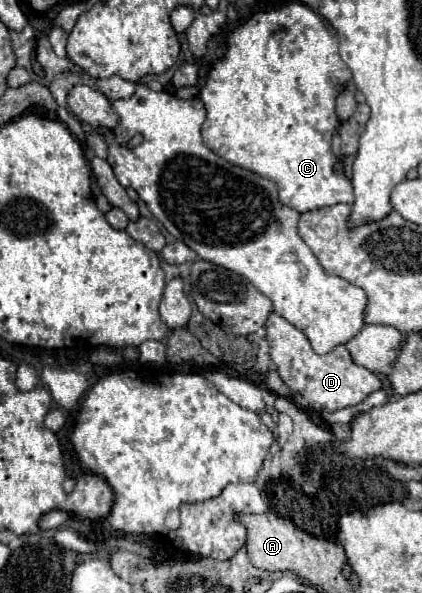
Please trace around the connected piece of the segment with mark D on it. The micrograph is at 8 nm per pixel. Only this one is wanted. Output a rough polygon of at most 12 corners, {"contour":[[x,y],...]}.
{"contour":[[270,314],[266,340],[284,384],[316,412],[382,388],[346,346],[316,354],[304,332]]}

